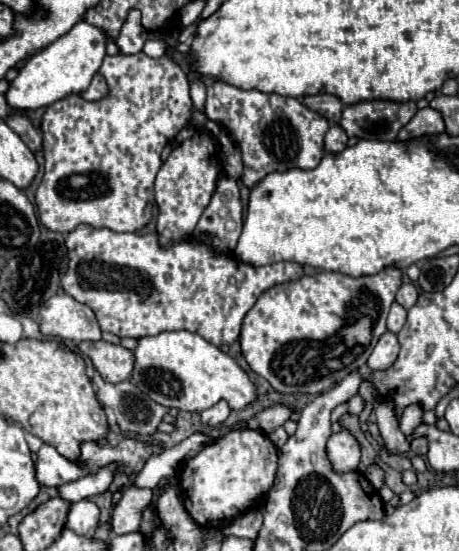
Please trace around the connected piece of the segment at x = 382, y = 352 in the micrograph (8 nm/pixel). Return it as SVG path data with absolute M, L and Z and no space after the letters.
M387 331L387 333L381 335L379 343L375 345L375 349L373 349L367 365L369 365L371 371L385 371L385 369L389 369L395 363L397 355L399 355L397 337Z

